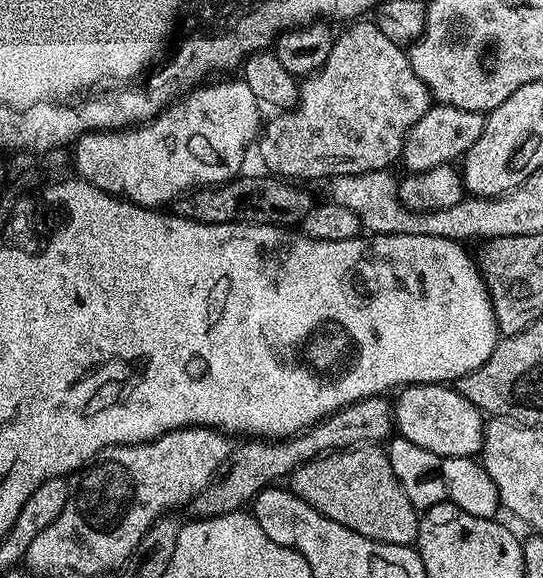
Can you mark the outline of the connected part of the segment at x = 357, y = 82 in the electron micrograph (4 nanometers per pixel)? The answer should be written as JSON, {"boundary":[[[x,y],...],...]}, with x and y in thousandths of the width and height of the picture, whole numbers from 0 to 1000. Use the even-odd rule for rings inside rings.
{"boundary":[[[663,33],[648,43],[634,59],[621,62],[613,69],[608,81],[608,95],[600,102],[600,109],[593,109],[593,116],[580,126],[567,128],[549,147],[549,166],[543,182],[529,192],[516,192],[506,197],[508,204],[501,211],[488,215],[483,223],[483,235],[477,239],[479,272],[486,277],[486,285],[495,301],[506,303],[517,310],[540,310],[547,306],[552,313],[582,313],[587,306],[595,310],[610,310],[613,306],[628,306],[630,303],[652,303],[654,299],[672,299],[683,292],[715,292],[722,284],[738,277],[744,263],[744,239],[751,228],[762,220],[762,213],[770,213],[770,206],[777,206],[777,199],[785,199],[785,192],[797,180],[797,171],[788,152],[775,144],[755,109],[750,90],[733,74],[726,74],[718,67],[711,67],[711,61],[703,61],[703,54],[692,45],[691,35]]]}

